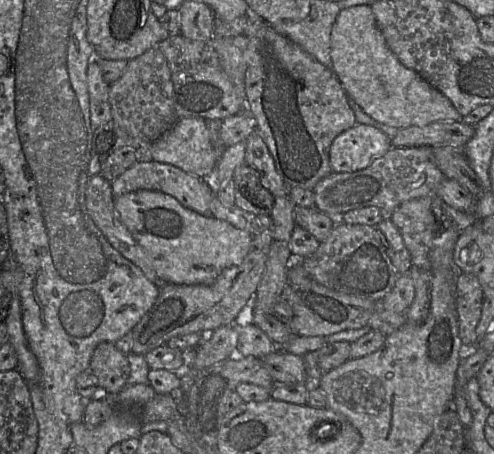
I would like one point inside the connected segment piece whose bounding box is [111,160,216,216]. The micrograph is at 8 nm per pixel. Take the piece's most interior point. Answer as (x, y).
(194, 193)

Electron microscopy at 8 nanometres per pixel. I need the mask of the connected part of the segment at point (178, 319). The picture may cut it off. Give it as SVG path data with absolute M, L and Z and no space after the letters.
M271 229L253 237L243 261L224 269L210 285L163 283L152 307L131 330L132 352L144 356L165 345L171 338L192 333L206 335L219 327L233 325L245 317L265 271L272 239Z

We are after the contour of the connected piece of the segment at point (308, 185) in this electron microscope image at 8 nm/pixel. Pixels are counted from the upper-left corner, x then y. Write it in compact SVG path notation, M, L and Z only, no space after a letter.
M266 26L255 35L245 38L243 57L247 66L245 92L248 111L274 159L277 171L289 188L313 190L321 179L332 172L329 151L333 140L357 123L348 96L331 69L272 26Z

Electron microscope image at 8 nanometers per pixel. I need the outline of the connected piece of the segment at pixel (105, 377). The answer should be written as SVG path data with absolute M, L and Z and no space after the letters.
M101 342L93 351L89 371L95 375L99 392L115 394L127 384L130 366L127 355L111 342Z

